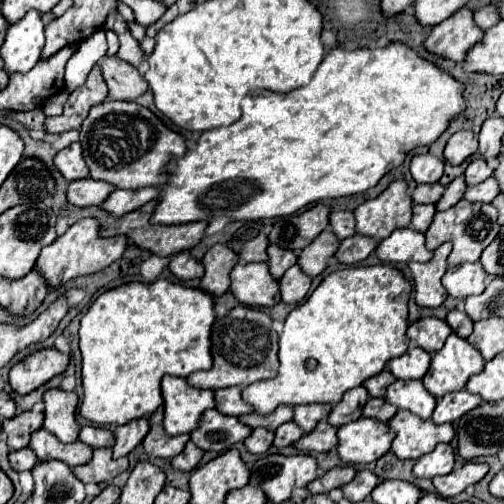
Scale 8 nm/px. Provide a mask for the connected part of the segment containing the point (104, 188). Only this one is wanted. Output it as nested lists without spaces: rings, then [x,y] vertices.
[[[82,178],[82,180],[76,180],[76,182],[68,184],[66,198],[72,206],[88,208],[88,206],[100,206],[102,200],[106,200],[106,196],[114,190],[116,188],[112,184],[102,184],[100,180]]]

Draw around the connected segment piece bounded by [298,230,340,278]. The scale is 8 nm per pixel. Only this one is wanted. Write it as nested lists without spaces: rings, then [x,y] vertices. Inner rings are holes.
[[[324,230],[316,240],[310,242],[310,246],[306,246],[306,250],[300,252],[300,268],[312,278],[322,274],[326,270],[328,258],[334,256],[338,246],[340,240],[330,230]]]

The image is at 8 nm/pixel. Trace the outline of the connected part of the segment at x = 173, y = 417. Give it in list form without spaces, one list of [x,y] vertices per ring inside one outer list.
[[[164,376],[164,428],[170,436],[190,434],[198,428],[204,410],[214,408],[214,390],[200,390],[186,382],[186,378]]]

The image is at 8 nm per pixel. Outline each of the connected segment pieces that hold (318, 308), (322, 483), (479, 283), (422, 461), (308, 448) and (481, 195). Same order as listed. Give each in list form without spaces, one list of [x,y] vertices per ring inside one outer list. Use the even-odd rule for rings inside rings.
[[[390,264],[376,266],[350,266],[328,274],[322,284],[312,292],[312,296],[294,308],[286,322],[284,332],[280,334],[280,370],[276,378],[260,380],[242,390],[242,398],[254,406],[256,412],[272,414],[280,404],[336,404],[342,400],[344,392],[362,386],[364,380],[376,376],[384,370],[386,362],[402,356],[408,350],[408,300],[410,300],[410,282],[408,278]],[[316,360],[316,368],[308,368],[306,362]]]
[[[338,466],[338,468],[332,468],[328,470],[324,476],[316,478],[314,482],[308,484],[308,490],[312,494],[320,494],[320,492],[330,492],[334,488],[340,488],[340,486],[346,486],[348,482],[352,482],[356,476],[356,468],[354,466]]]
[[[480,262],[450,266],[442,282],[452,298],[468,298],[486,288],[486,272]]]
[[[438,444],[434,452],[418,458],[414,464],[414,476],[418,478],[434,478],[442,474],[450,474],[454,468],[454,450],[450,444]]]
[[[320,420],[318,428],[310,434],[304,434],[294,446],[302,452],[328,452],[338,444],[336,432],[338,432],[336,426],[328,424],[328,420]]]
[[[488,178],[476,186],[468,186],[464,198],[470,202],[492,202],[500,194],[498,182],[494,178]]]

